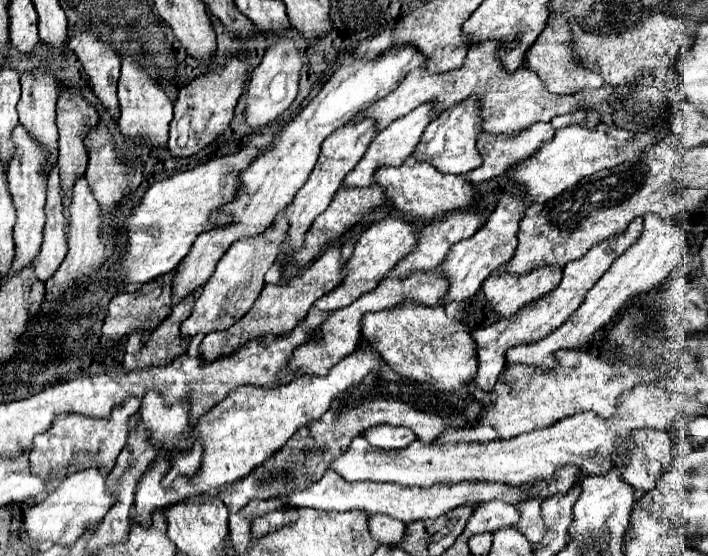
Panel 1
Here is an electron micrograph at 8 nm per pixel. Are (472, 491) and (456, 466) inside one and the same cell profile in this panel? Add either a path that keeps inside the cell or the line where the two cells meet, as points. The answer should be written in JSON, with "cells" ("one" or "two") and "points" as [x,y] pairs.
{"cells":"two","points":[[406,487],[419,486],[420,488],[429,488],[434,486],[434,484],[459,484],[460,482],[474,480],[509,484],[510,486],[526,484]]}

